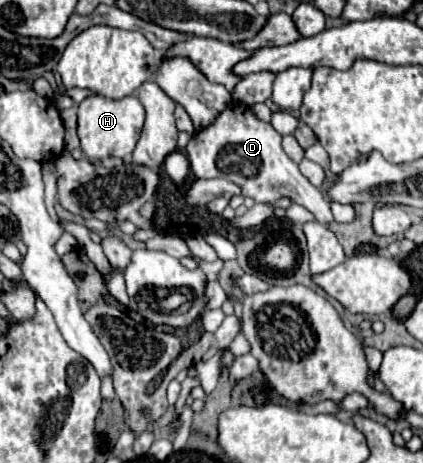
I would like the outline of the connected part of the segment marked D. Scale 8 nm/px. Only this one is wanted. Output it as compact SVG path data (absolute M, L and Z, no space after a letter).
M233 104L233 106L225 108L211 126L207 126L205 130L199 130L189 140L185 152L187 152L187 158L191 154L191 172L197 178L225 178L225 180L231 180L231 182L235 182L243 188L243 196L251 196L251 198L255 198L255 202L275 202L277 198L287 196L293 202L305 206L309 212L313 212L313 216L321 224L329 224L333 220L333 214L331 214L331 208L329 208L329 202L325 200L325 196L315 186L309 184L309 180L299 172L297 164L293 160L289 160L287 154L283 152L281 134L271 124L261 122L247 106Z

